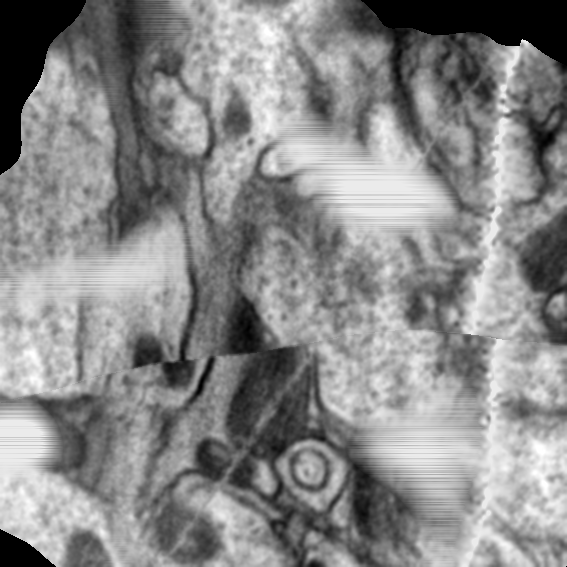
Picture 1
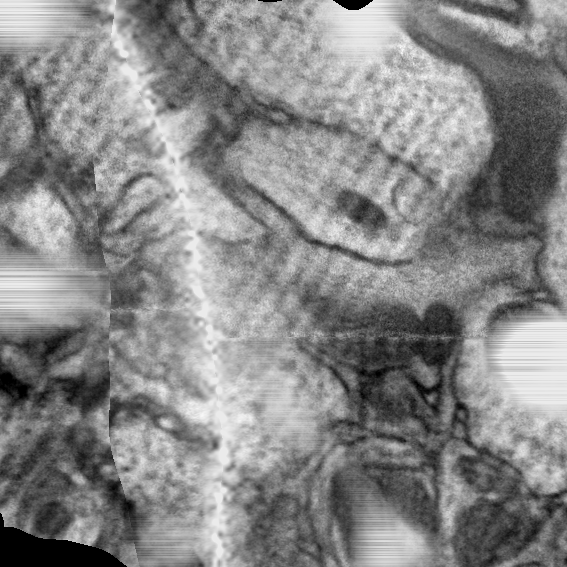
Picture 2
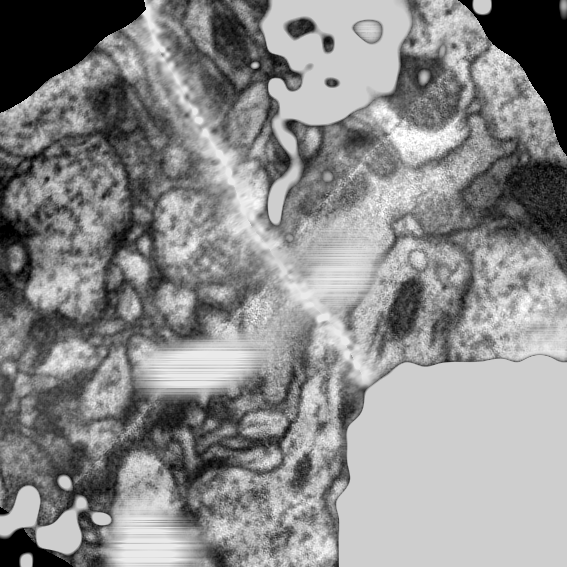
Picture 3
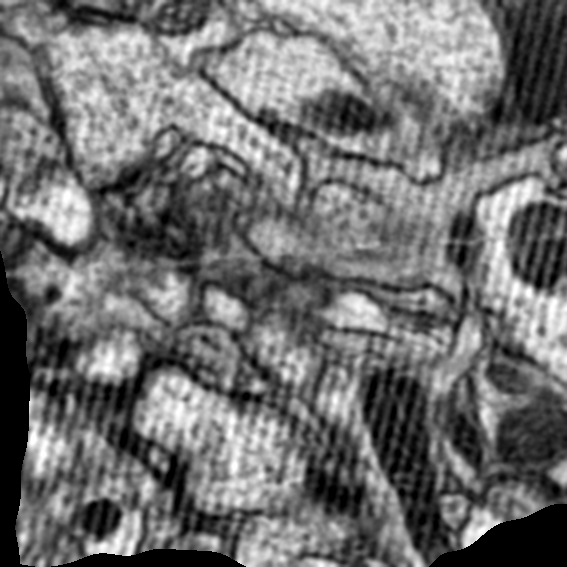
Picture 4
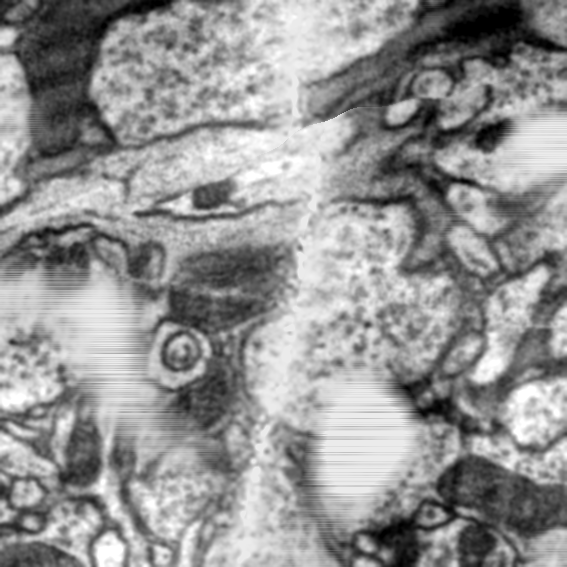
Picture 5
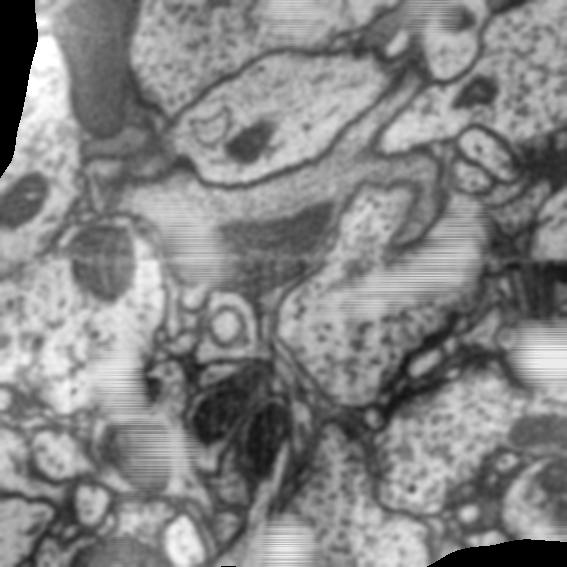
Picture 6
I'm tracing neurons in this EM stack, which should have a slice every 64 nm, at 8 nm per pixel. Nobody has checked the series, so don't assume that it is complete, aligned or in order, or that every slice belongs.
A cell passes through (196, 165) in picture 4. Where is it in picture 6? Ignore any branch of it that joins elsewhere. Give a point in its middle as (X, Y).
(471, 179)

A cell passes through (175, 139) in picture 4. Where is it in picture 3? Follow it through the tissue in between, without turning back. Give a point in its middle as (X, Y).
(260, 458)

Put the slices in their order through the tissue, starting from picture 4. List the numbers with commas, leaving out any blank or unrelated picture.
4, 3, 2, 6, 1, 5

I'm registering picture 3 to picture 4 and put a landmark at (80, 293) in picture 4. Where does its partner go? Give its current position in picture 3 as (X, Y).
(96, 426)

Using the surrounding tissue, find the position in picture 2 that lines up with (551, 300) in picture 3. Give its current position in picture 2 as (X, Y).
(457, 104)

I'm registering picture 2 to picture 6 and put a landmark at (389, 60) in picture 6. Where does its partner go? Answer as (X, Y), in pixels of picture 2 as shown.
(233, 138)

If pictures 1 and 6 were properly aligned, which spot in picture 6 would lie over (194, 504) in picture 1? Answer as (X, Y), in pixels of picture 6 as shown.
(131, 250)

